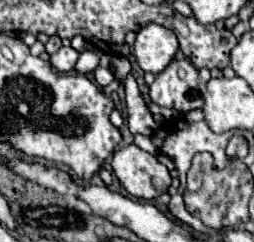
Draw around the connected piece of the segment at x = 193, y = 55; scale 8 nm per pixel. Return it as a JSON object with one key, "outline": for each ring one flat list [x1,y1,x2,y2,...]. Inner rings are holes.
{"outline":[[182,17,182,25,188,27,190,35,176,35,180,41,180,51,198,69,224,69,230,63,230,51,238,41,228,29,218,31,214,25,198,23,194,17,190,17,188,21]]}

